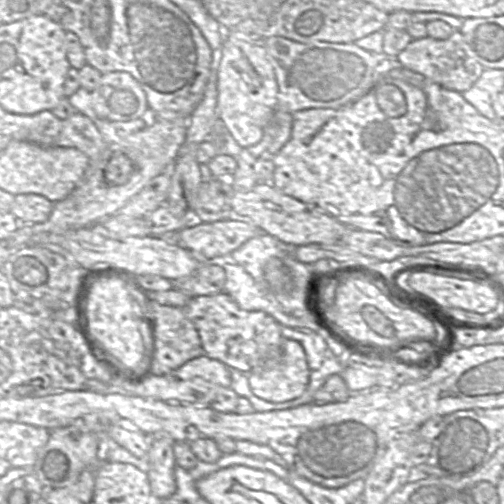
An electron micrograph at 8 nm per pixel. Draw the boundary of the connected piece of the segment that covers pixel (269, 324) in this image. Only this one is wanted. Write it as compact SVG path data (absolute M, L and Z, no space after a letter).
M225 292L193 297L181 309L195 325L204 355L243 373L260 368L269 358L279 353L279 348L282 348L285 340L281 332L282 326L272 316L263 311L247 311L240 308Z

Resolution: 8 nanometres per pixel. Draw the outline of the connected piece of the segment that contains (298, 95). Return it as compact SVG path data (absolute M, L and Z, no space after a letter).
M269 34L263 40L267 60L274 69L278 83L277 109L293 114L310 108L338 108L365 92L372 82L373 71L382 59L381 54L359 47L356 43L310 42L300 43L288 38Z

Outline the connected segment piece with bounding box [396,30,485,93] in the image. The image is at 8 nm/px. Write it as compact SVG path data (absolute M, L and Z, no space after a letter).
M454 30L447 39L430 36L413 39L396 58L409 70L422 74L443 88L460 93L468 90L485 70L460 30Z

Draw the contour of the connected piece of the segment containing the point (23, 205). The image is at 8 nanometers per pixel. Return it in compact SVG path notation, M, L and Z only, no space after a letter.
M38 194L15 195L11 213L20 224L42 223L48 220L53 210L54 203Z

